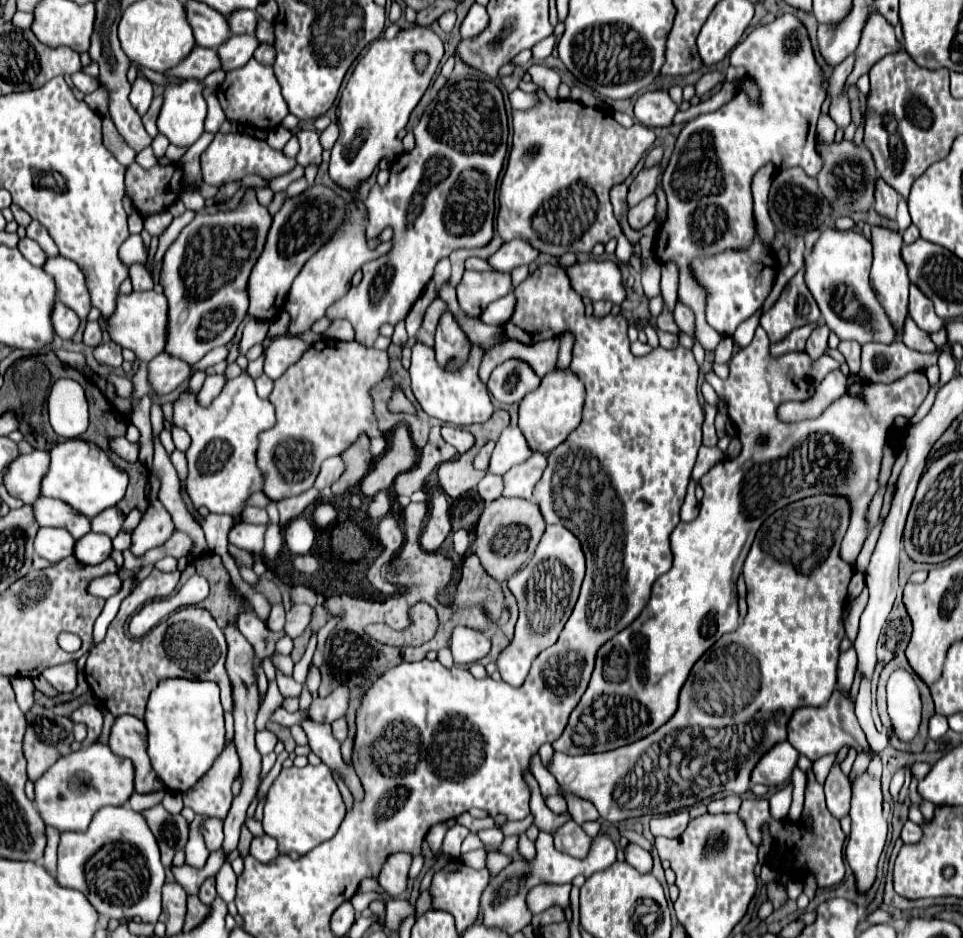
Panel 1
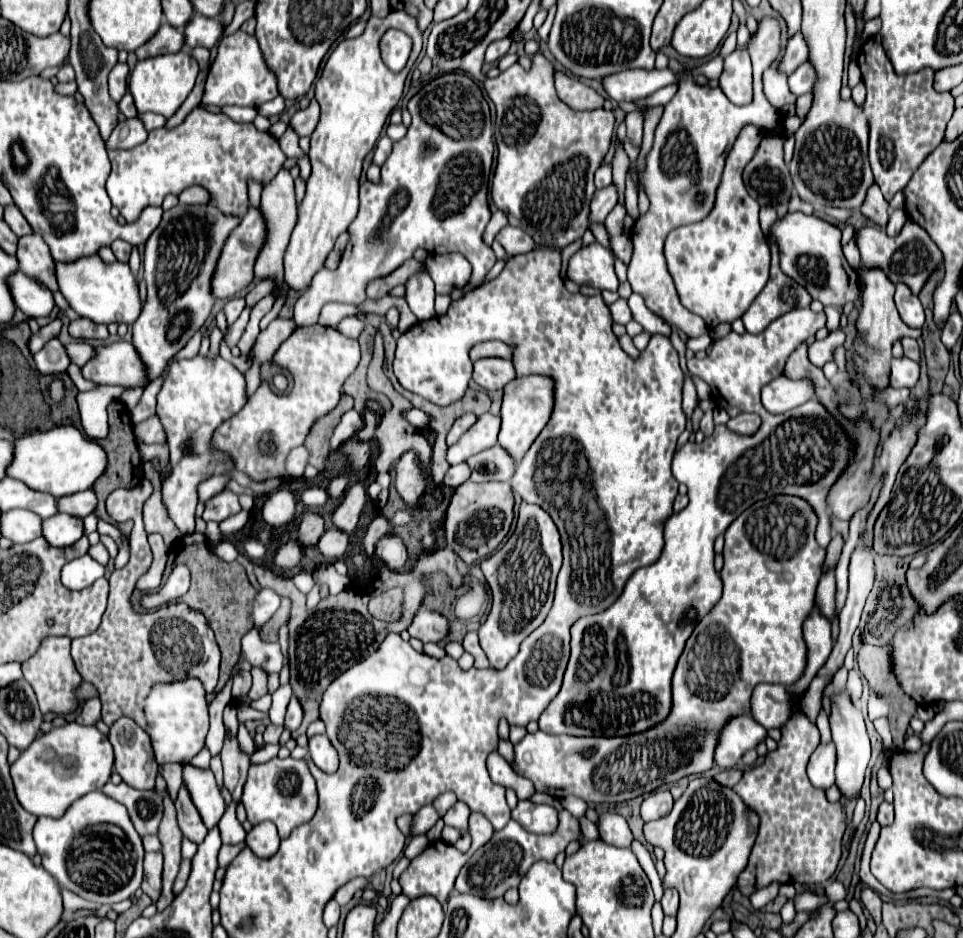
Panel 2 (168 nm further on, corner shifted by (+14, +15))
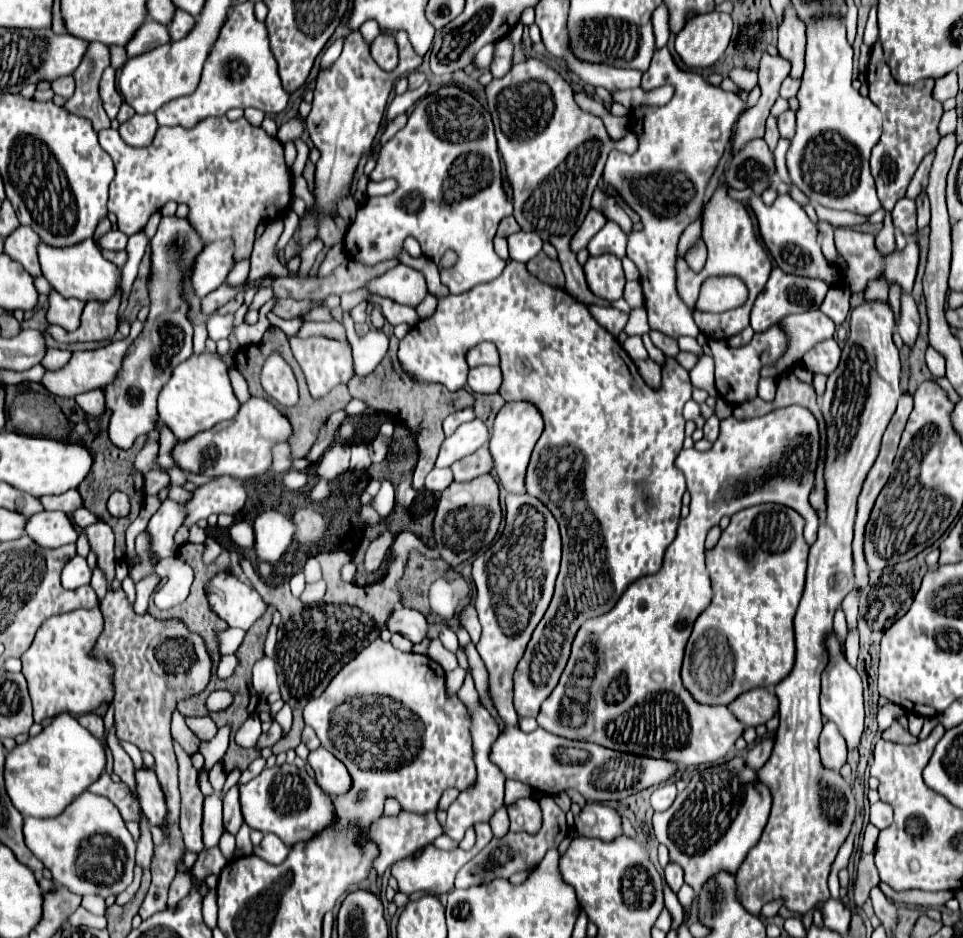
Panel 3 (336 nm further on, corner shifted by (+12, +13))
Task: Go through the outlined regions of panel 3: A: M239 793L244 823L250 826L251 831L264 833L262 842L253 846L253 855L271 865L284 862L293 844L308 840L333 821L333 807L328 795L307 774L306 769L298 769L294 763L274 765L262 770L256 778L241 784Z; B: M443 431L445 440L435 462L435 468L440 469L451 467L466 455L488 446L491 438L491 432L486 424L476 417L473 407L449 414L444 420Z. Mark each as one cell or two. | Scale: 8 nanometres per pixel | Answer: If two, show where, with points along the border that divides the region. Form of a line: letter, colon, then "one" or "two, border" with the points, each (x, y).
A: two, border (264, 833), (275, 833), (289, 847)
B: two, border (476, 417), (462, 423), (445, 437)

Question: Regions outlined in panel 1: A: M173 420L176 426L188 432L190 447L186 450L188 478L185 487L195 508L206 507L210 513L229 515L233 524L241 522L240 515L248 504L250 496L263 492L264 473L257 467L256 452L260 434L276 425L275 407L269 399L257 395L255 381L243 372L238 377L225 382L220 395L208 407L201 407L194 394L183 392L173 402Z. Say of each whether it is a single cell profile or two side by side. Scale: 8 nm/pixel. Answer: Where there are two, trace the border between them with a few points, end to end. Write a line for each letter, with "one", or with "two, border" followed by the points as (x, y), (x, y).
A: one

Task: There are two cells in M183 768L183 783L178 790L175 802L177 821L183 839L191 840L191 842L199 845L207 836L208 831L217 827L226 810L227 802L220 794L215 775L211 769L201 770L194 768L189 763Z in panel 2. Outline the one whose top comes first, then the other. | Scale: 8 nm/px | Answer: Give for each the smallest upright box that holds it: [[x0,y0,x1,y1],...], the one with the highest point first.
[[183,763,227,830],[175,783,209,845]]

